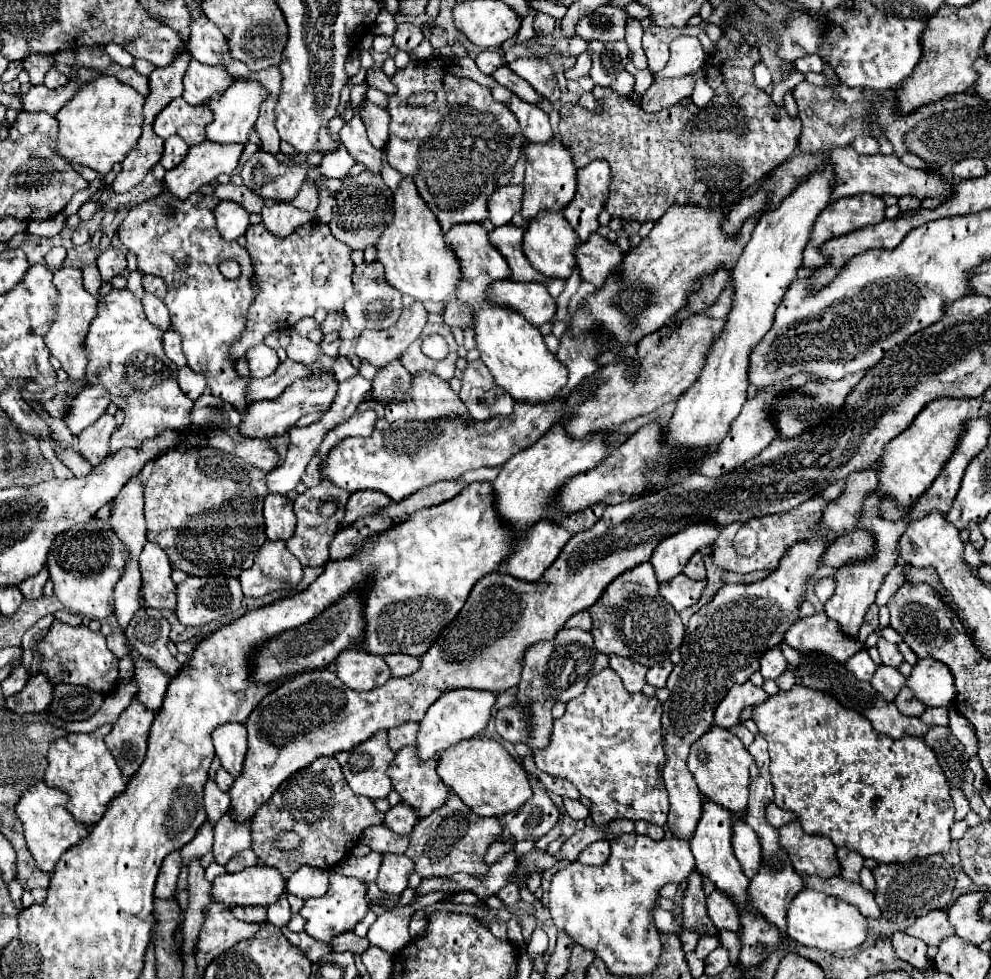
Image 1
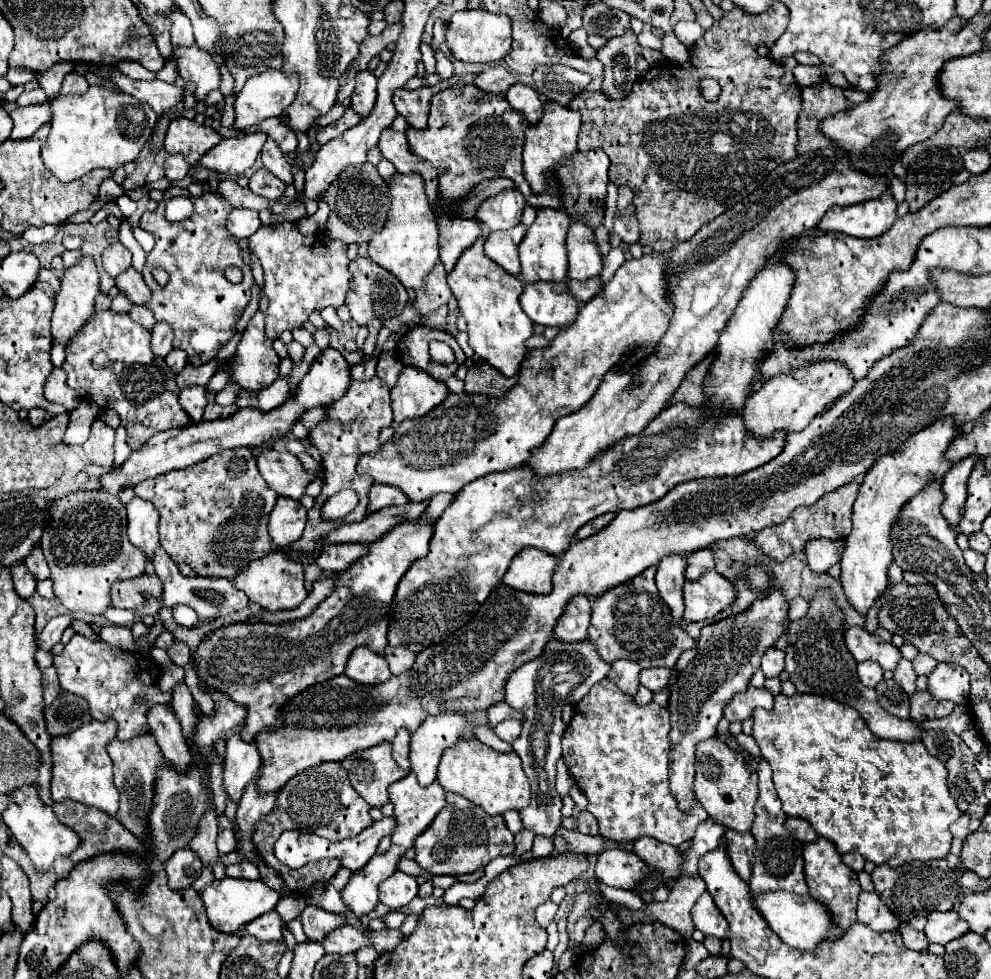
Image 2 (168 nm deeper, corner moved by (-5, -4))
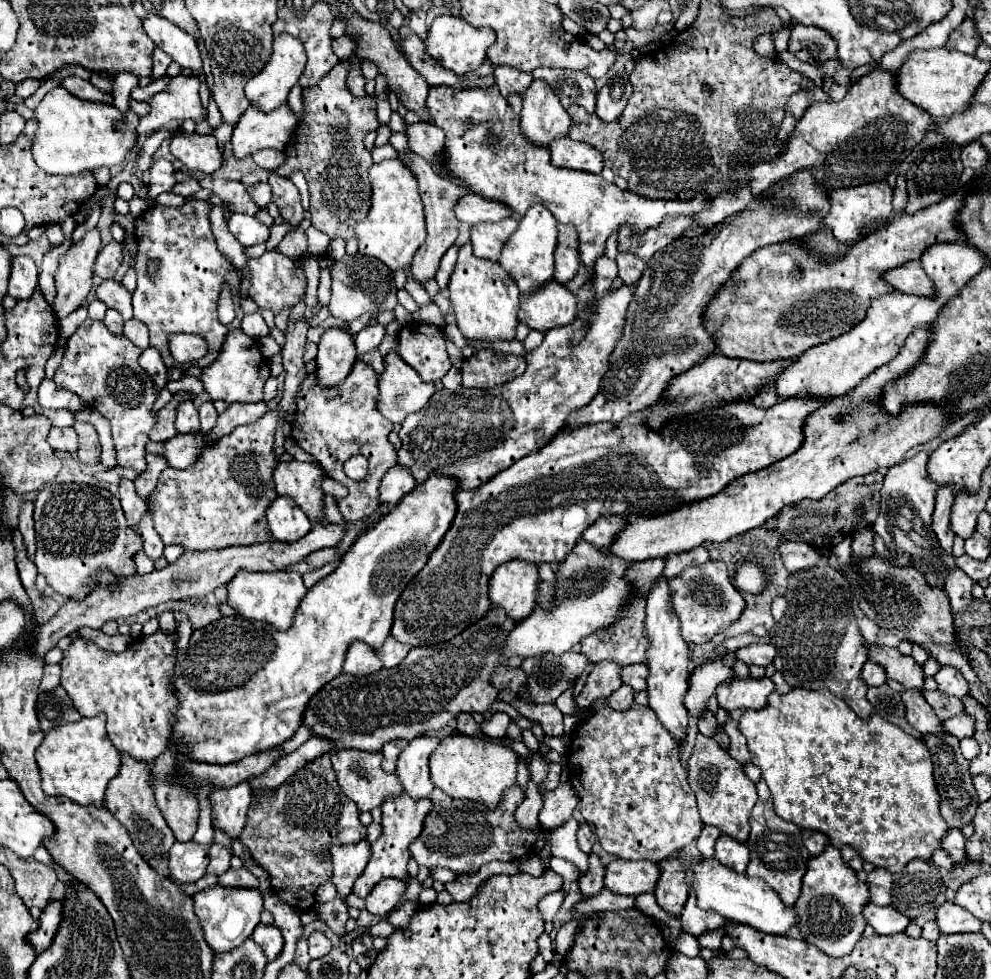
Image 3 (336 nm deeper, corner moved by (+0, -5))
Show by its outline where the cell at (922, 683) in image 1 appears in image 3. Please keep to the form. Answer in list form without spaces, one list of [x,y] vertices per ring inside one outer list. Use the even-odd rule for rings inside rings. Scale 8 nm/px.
[[[939,668],[939,672],[933,676],[935,682],[937,682],[937,688],[945,694],[951,694],[951,696],[957,696],[957,698],[963,698],[967,692],[969,692],[969,686],[965,684],[965,678],[959,670],[955,668]]]

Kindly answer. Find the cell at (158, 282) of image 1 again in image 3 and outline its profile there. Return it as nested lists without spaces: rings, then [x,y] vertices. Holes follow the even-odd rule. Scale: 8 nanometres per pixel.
[[[103,280],[103,284],[97,288],[97,298],[107,304],[107,308],[117,310],[125,320],[133,316],[131,306],[131,292],[117,280]]]

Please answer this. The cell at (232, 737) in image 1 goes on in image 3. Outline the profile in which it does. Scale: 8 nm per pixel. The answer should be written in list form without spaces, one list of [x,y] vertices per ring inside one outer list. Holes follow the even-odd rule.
[[[239,782],[231,788],[215,788],[211,792],[213,802],[213,826],[227,832],[227,836],[237,838],[245,826],[247,810],[251,804],[251,788],[247,782]]]

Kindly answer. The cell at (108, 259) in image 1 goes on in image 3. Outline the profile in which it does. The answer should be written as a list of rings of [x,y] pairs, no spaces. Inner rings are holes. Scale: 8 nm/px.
[[[111,240],[107,246],[101,248],[99,256],[97,256],[97,262],[95,262],[95,274],[103,280],[107,278],[113,278],[113,274],[117,272],[121,264],[121,244]]]

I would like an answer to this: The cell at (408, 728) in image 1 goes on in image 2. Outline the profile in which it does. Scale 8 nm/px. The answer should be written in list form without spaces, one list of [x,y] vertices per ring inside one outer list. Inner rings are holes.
[[[400,729],[398,735],[396,735],[396,739],[392,741],[392,757],[394,757],[394,761],[402,769],[410,769],[408,753],[410,753],[410,733],[406,729]]]

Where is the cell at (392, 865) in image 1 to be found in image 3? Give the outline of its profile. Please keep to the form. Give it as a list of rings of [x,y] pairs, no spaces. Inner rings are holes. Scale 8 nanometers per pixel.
[[[385,878],[367,896],[367,910],[377,916],[391,912],[405,898],[405,890],[407,890],[407,884],[403,880]]]

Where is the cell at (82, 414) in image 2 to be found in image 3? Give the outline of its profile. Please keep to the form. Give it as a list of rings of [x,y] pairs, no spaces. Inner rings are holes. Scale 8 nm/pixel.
[[[53,428],[47,436],[47,442],[53,450],[61,452],[75,452],[77,450],[77,434],[75,428]]]

